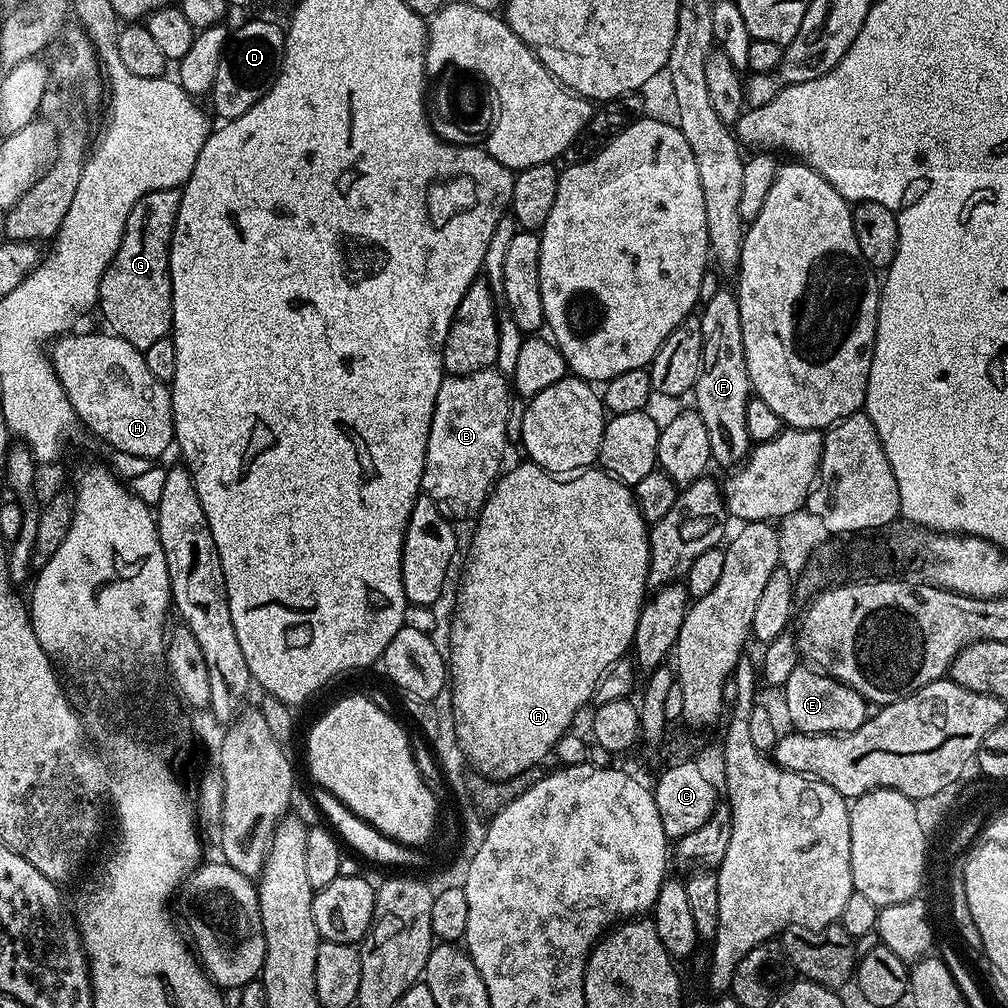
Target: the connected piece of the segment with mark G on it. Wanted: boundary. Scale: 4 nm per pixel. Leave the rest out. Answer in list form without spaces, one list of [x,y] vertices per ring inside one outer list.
[[[163,188],[147,192],[142,199],[134,202],[130,218],[126,218],[126,230],[116,251],[116,257],[106,266],[100,283],[98,309],[109,324],[113,336],[121,336],[139,350],[149,348],[152,343],[165,339],[172,331],[172,279],[170,278],[170,250],[172,235],[178,218],[180,192],[175,188]]]

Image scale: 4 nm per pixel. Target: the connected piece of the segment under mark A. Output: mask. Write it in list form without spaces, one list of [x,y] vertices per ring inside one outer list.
[[[523,463],[509,472],[507,469],[492,485],[491,491],[483,501],[484,509],[480,512],[480,521],[477,522],[476,533],[472,536],[472,553],[468,556],[468,569],[464,572],[464,581],[461,582],[460,592],[458,591],[456,596],[456,610],[452,615],[452,629],[446,649],[457,740],[464,751],[467,763],[491,781],[509,779],[528,767],[547,761],[547,756],[550,756],[557,742],[575,725],[572,723],[575,722],[580,707],[595,697],[598,682],[607,674],[608,668],[629,655],[634,630],[638,626],[640,612],[646,603],[644,592],[649,591],[650,528],[640,512],[635,491],[624,481],[609,476],[596,466],[571,478],[561,478],[545,468],[539,468],[537,464]]]

